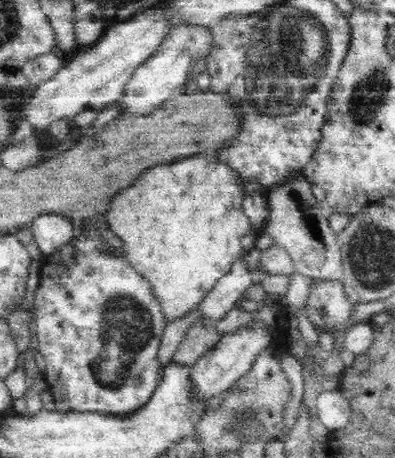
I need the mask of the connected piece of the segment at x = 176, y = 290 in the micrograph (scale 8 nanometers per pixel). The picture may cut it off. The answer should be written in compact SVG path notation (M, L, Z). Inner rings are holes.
M194 155L144 172L132 188L136 188L136 196L124 198L122 204L113 202L107 221L120 240L119 258L145 280L147 293L158 307L164 326L170 326L202 310L204 298L212 292L216 282L230 272L234 259L244 252L241 239L250 230L241 209L243 185L225 167L210 165Z

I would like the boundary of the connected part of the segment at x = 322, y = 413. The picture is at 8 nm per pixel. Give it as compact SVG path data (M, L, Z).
M339 386L332 390L321 390L317 397L317 411L322 424L330 431L340 429L351 421L352 409Z

